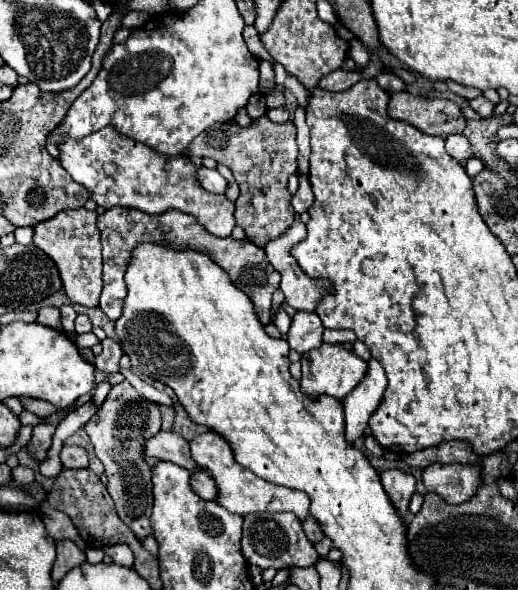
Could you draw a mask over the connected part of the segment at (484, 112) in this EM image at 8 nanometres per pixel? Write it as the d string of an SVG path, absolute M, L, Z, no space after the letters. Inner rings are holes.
M482 95L476 97L476 99L472 99L472 101L470 101L470 107L472 107L482 119L488 119L488 117L494 113L494 105L492 105L486 97L482 97Z

